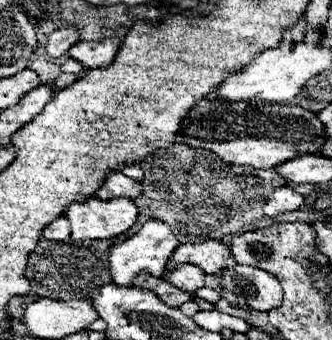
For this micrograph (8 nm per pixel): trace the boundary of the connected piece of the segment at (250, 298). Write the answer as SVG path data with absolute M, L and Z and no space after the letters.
M233 266L221 272L219 288L245 300L253 310L271 310L281 304L281 284L265 270L253 266Z

